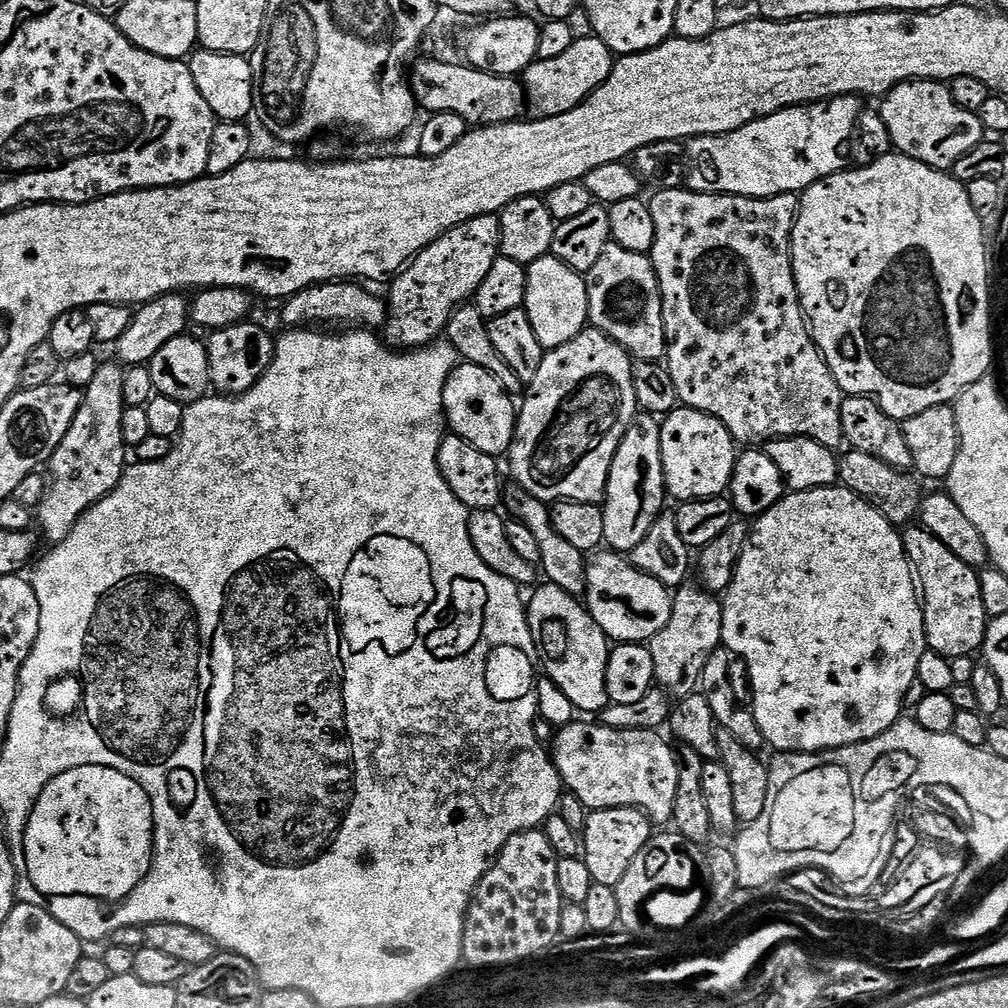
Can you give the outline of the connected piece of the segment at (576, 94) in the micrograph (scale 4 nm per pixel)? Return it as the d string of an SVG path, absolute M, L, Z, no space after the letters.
M594 34L575 40L570 50L558 54L558 58L537 59L522 74L526 108L533 117L545 120L558 114L574 110L606 78L610 78L614 63L614 53Z

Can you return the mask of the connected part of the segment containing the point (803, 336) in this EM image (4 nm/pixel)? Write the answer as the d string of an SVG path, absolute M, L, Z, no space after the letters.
M687 186L678 188L662 188L651 193L652 200L647 201L650 214L654 214L654 246L650 253L650 259L654 270L658 274L660 283L660 293L662 294L662 322L666 330L666 367L670 370L670 378L674 378L674 386L678 389L678 398L680 404L685 408L693 408L699 412L710 414L726 426L726 430L732 436L732 439L744 446L756 446L761 442L776 440L779 436L808 436L812 440L818 441L822 446L833 450L839 449L839 444L845 443L844 431L842 430L842 402L845 398L845 392L840 389L830 366L825 362L824 356L820 353L820 348L812 341L812 333L808 331L808 321L804 319L804 312L800 309L800 299L796 293L796 283L792 273L792 225L796 223L796 213L798 211L798 200L793 193L781 192L778 196L767 196L766 198L754 198L753 196L725 196L715 192L694 192Z

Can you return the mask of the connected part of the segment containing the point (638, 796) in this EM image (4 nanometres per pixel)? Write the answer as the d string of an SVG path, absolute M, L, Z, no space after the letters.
M573 722L563 725L563 727L555 733L554 739L550 744L552 763L556 765L563 787L567 789L569 793L576 795L588 810L595 810L597 808L640 808L649 818L655 821L657 825L664 823L664 825L667 825L674 814L674 794L678 794L678 766L676 765L676 754L673 745L668 745L667 742L660 737L661 733L656 730L614 730L599 722L593 722L593 724L580 723L581 722Z

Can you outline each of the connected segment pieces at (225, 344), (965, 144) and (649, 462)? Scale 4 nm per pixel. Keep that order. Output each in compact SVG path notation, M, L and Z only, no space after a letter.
M241 322L229 328L209 331L206 347L208 349L208 383L213 393L222 396L241 396L250 390L266 374L276 353L276 340L260 324Z
M907 80L898 85L883 97L878 111L886 122L886 130L890 130L892 147L899 155L909 156L931 168L951 170L958 162L958 158L965 156L974 146L985 139L986 133L977 113L962 110L958 102L954 102L951 87L947 83L934 80Z
M638 414L630 422L614 462L610 466L608 489L604 495L604 544L613 552L630 554L654 526L660 508L666 501L664 471L662 470L661 421L655 416Z

